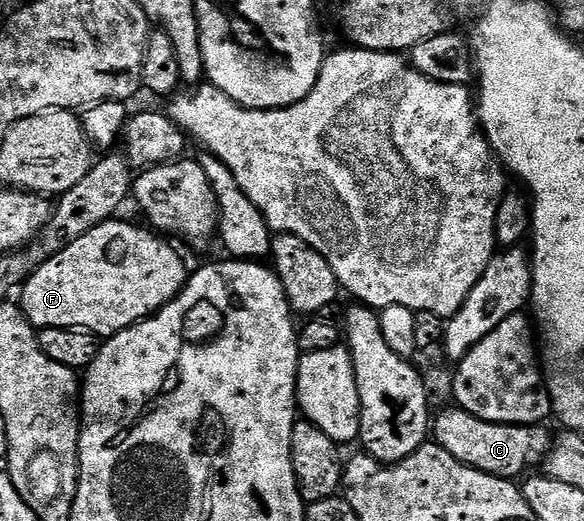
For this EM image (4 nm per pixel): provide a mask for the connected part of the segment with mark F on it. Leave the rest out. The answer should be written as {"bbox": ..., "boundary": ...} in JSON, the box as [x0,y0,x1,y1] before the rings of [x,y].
{"bbox":[21,219,189,338],"boundary":[[[119,219],[106,220],[83,233],[67,249],[49,258],[28,276],[21,288],[21,307],[24,316],[36,330],[73,328],[93,332],[99,338],[110,338],[121,330],[132,328],[148,316],[155,315],[182,292],[189,279],[189,267],[179,257],[178,250],[166,244],[163,241],[166,239],[150,227],[138,228],[135,224],[126,224]]]}

